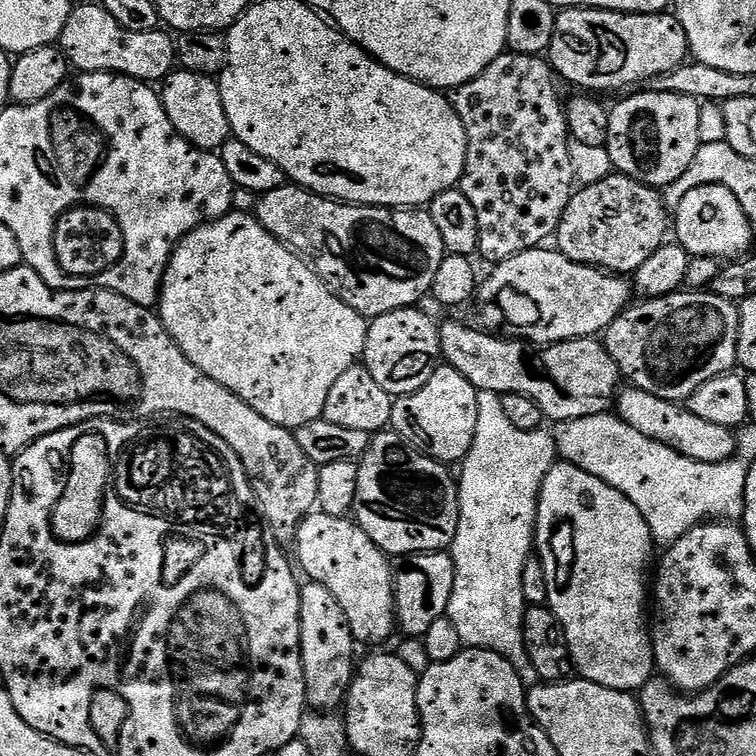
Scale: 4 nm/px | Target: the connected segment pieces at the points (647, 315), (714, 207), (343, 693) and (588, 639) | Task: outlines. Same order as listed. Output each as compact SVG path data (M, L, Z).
M681 290L679 292L672 292L668 296L659 296L653 300L644 298L625 308L622 315L620 315L619 318L603 332L602 343L605 350L610 354L610 358L614 358L614 362L620 368L621 377L623 377L631 387L640 388L644 392L654 394L663 400L686 402L690 398L690 394L694 394L694 390L698 390L698 386L710 382L710 378L729 375L729 373L737 367L736 355L738 354L739 325L740 310L733 301L717 296L716 293L711 290Z
M698 186L698 190L690 190L674 209L675 239L693 258L708 256L711 260L728 262L743 257L752 244L752 232L754 226L746 218L738 198L734 198L726 186Z
M305 583L300 589L300 657L306 686L306 704L309 709L317 713L335 713L345 703L354 675L352 648L354 649L352 631L346 622L346 614L342 614L342 606L338 606L338 598L334 598L334 594L326 590L326 586Z
M563 462L552 465L542 482L536 507L534 552L545 571L547 607L558 618L575 671L603 688L636 694L653 679L652 633L649 617L644 617L644 607L650 604L648 559L652 548L650 526L630 498L614 490L614 486L606 486L594 474L578 470L578 466Z

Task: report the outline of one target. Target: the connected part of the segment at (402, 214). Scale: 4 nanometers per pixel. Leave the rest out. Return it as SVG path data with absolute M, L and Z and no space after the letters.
M291 182L278 190L263 193L257 200L260 201L254 215L261 226L309 261L324 285L358 315L375 318L399 308L411 308L431 293L434 274L438 274L438 266L442 266L446 255L442 234L438 234L438 226L434 226L431 211L345 204Z

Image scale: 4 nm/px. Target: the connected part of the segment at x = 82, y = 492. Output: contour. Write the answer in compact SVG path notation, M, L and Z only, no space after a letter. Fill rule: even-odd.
M94 430L85 431L71 451L65 472L64 490L52 511L52 533L63 544L81 544L96 535L103 515L104 492L108 487L109 444Z

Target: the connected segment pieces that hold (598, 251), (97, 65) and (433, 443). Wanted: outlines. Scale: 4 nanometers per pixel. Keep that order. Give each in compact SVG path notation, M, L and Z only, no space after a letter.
M613 174L594 182L590 186L573 191L572 201L562 214L562 222L554 237L555 247L566 258L576 264L599 268L609 274L635 274L661 248L670 236L670 212L664 203L663 195L657 189L646 186L629 176Z
M77 3L70 18L66 18L66 30L62 30L58 47L77 73L117 72L119 76L129 76L135 80L163 82L172 75L178 64L175 39L167 34L164 30L134 34L118 26L103 3Z
M447 366L436 368L426 386L393 399L390 428L412 451L442 464L455 465L455 460L463 461L468 455L478 430L478 392L458 370Z

